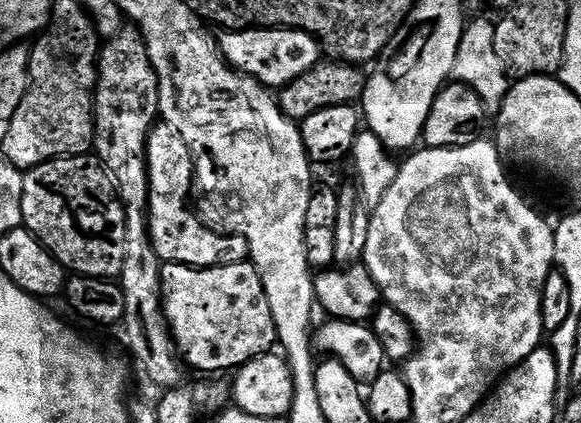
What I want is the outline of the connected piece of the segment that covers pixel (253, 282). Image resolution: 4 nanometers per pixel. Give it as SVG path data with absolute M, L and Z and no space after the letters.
M249 261L242 263L225 262L217 267L190 267L180 263L163 263L161 266L161 293L163 294L163 316L167 319L167 327L171 331L171 338L175 341L176 352L188 368L196 367L197 370L203 371L199 373L227 373L223 371L229 370L228 372L230 372L232 369L238 369L251 359L268 354L274 348L271 346L276 346L277 336L273 321L273 309L269 309L269 297L265 297L265 285L261 285L261 277L255 266Z

